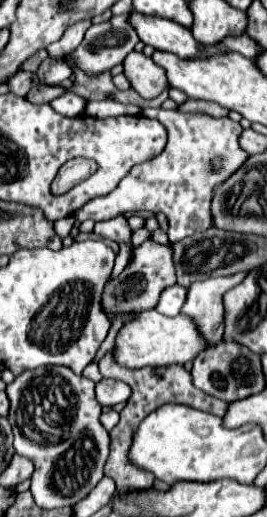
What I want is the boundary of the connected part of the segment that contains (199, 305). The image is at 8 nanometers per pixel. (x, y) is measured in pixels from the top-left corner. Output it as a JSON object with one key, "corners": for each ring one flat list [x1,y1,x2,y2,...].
{"corners":[[237,272,233,276,225,278,207,278,201,282,193,282,189,286,187,302,181,312,195,318,203,338,209,342,223,340,225,330,225,310,223,310,223,296,229,288,241,284,241,280,247,276,247,272]]}

